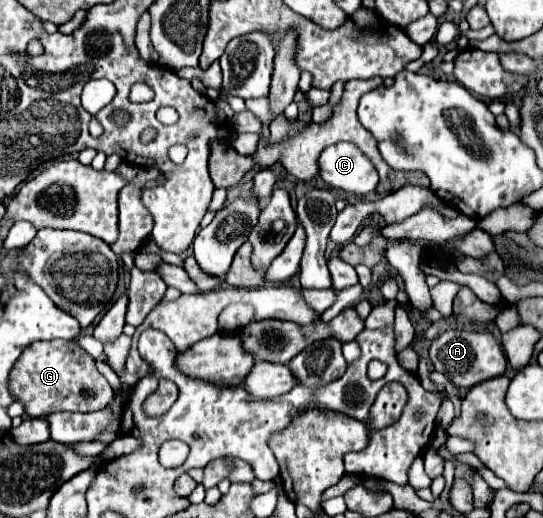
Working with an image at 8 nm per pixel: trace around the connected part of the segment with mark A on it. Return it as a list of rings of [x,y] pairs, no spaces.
[[[467,329],[445,331],[443,335],[439,335],[431,343],[429,361],[431,361],[435,371],[449,377],[453,381],[453,385],[457,385],[457,387],[473,387],[481,381],[499,377],[499,375],[503,375],[503,371],[507,367],[507,361],[505,361],[505,355],[501,351],[499,341],[487,329],[479,329],[479,331],[467,331]]]

